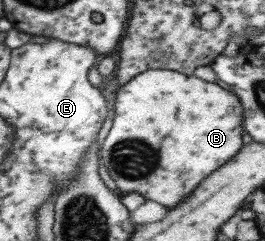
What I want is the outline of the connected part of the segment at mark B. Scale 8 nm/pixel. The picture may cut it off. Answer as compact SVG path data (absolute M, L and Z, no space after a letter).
M145 70L139 73L137 77L133 77L119 86L115 93L115 101L113 103L113 125L107 133L103 143L101 143L100 160L103 163L103 167L115 182L120 192L137 193L145 200L155 201L166 208L173 208L183 202L187 196L189 196L189 189L193 194L193 189L199 185L199 181L203 181L207 175L211 175L215 169L219 169L227 159L231 160L233 155L237 155L241 150L241 132L242 132L242 105L238 100L238 97L220 86L217 86L215 82L207 82L201 80L195 76L189 77L189 75L183 75L178 71L173 70Z

